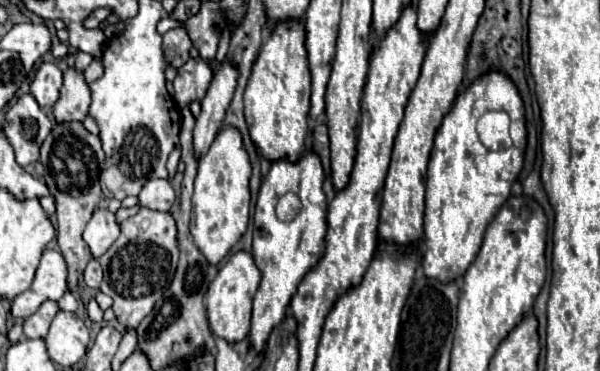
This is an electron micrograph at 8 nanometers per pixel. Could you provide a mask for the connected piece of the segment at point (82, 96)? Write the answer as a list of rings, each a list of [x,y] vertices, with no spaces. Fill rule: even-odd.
[[[65,69],[61,97],[53,105],[55,121],[57,123],[83,121],[89,113],[89,105],[91,105],[91,95],[83,75],[77,73],[75,69]]]

